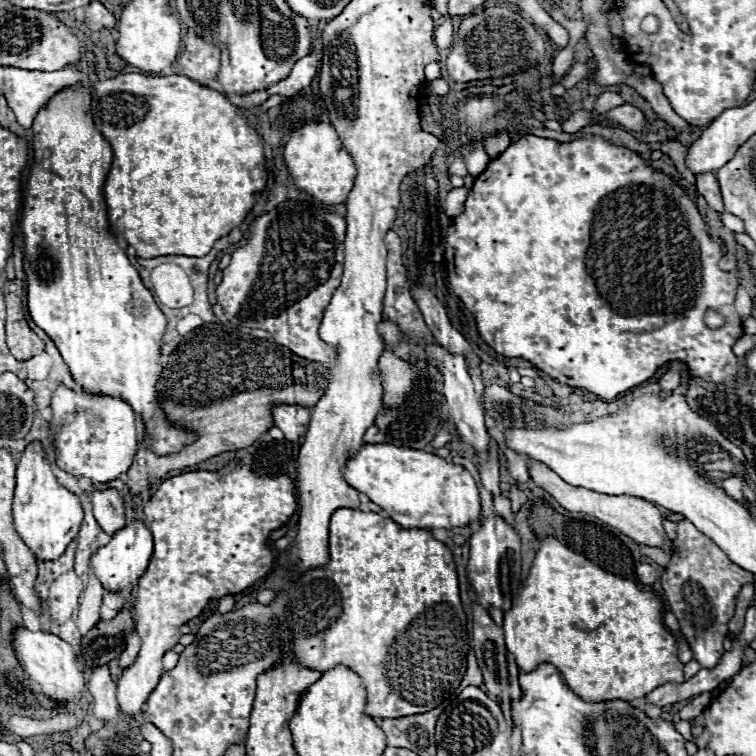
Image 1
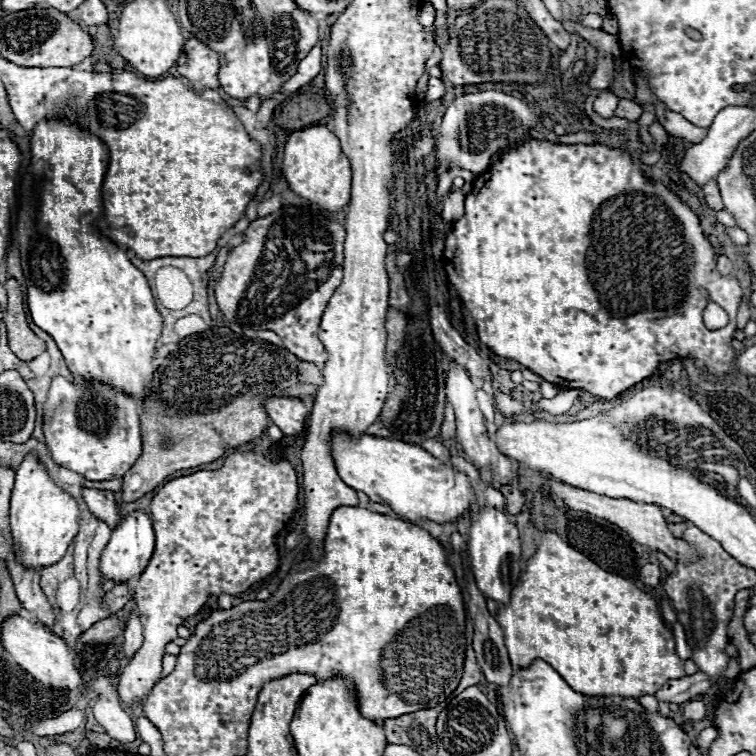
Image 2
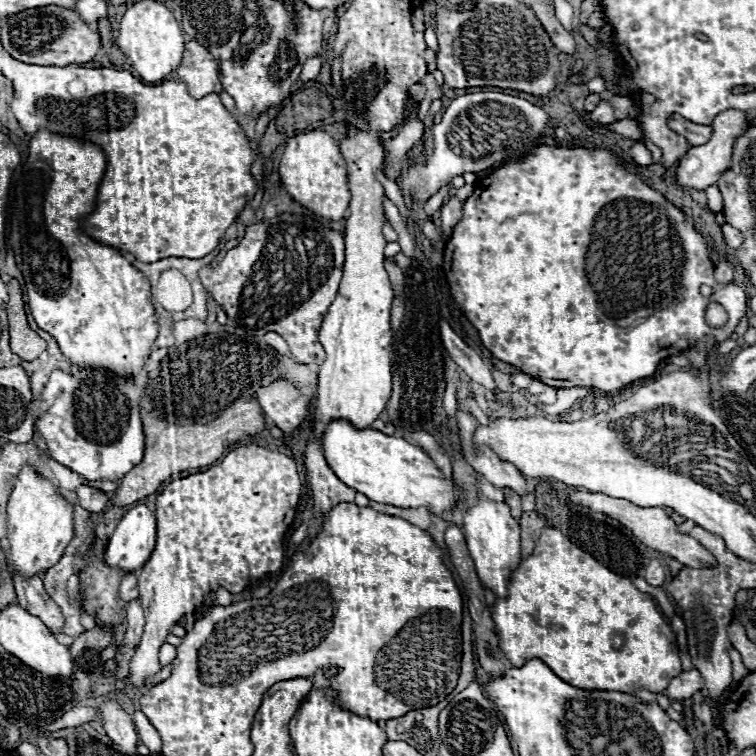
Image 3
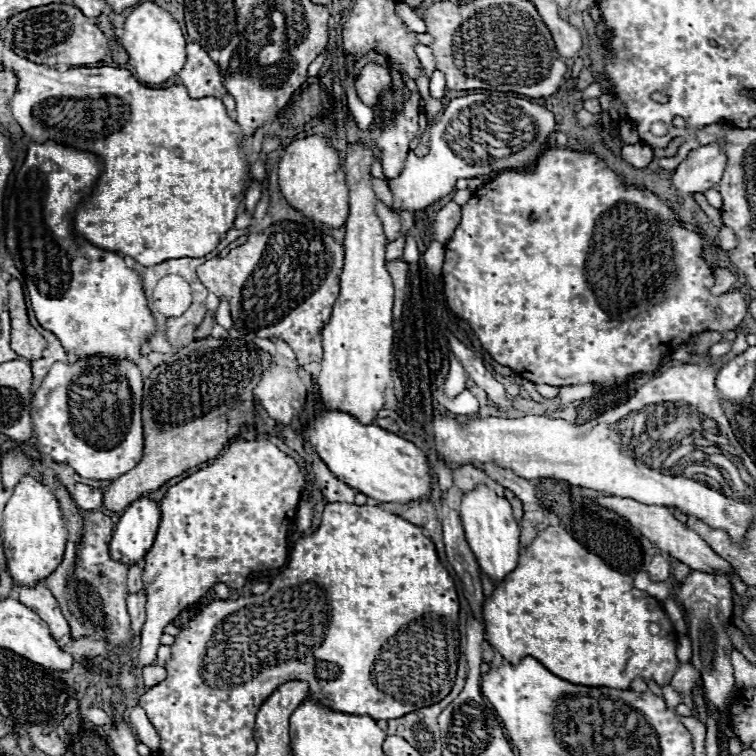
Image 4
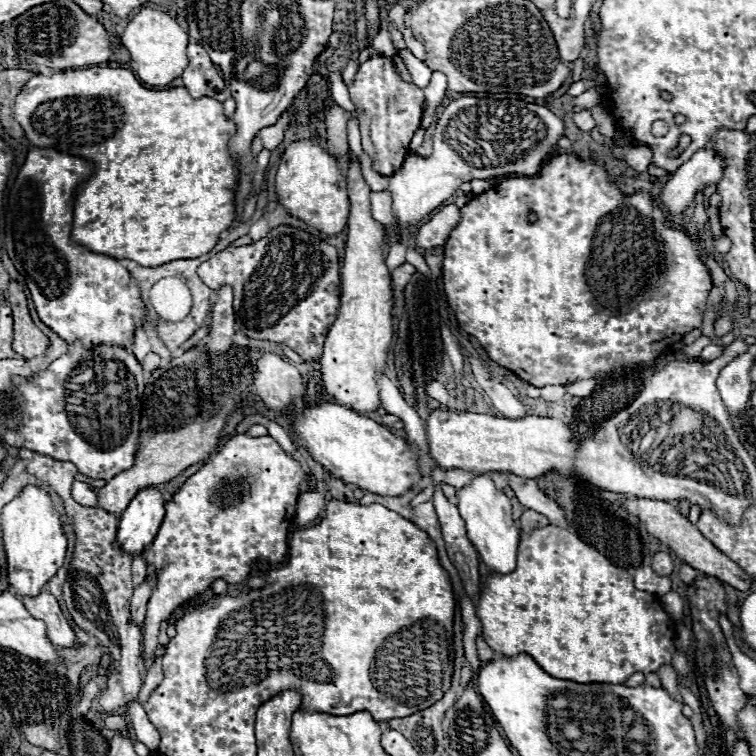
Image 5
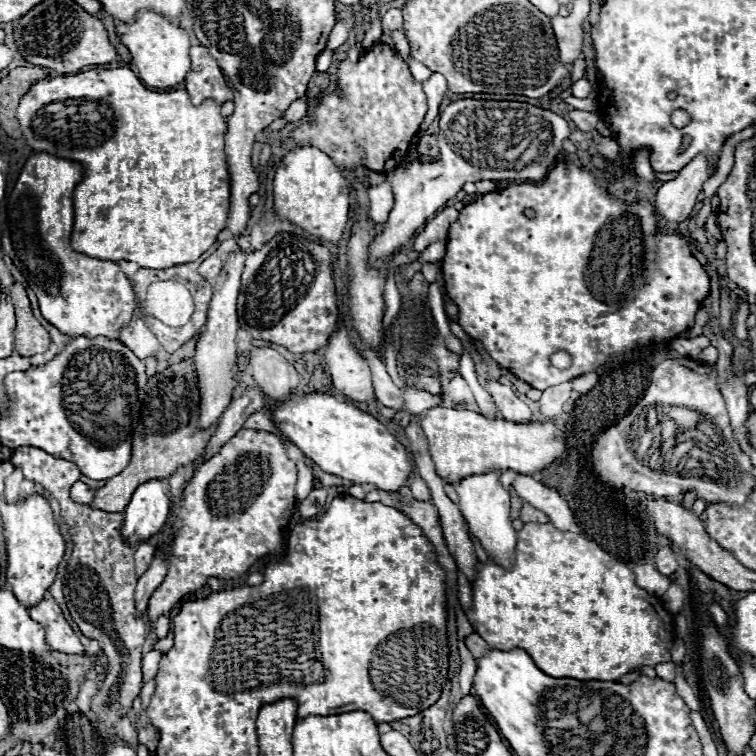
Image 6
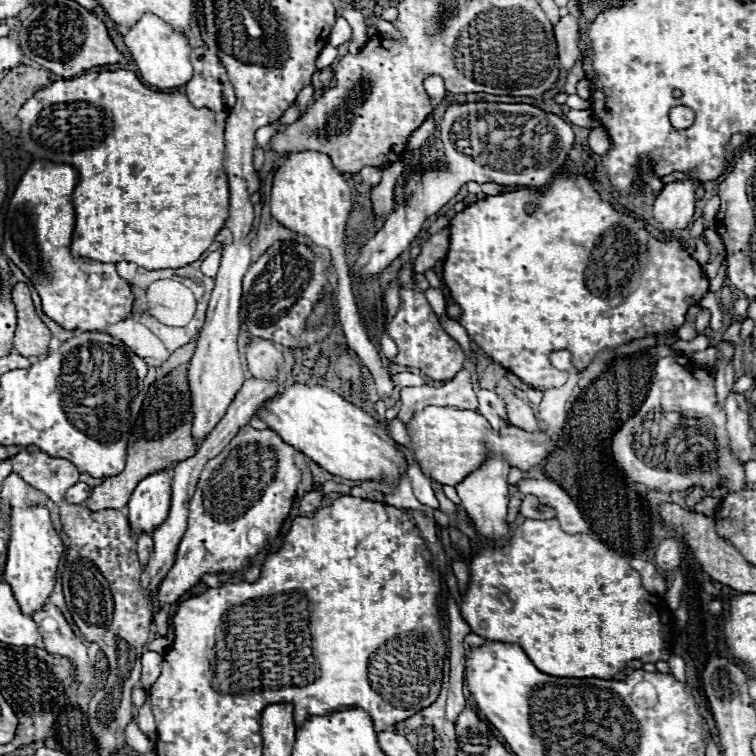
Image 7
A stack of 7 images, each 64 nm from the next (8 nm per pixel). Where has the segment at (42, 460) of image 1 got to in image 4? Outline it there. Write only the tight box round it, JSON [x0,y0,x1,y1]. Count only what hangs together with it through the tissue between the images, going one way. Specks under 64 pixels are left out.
[4,476,66,586]

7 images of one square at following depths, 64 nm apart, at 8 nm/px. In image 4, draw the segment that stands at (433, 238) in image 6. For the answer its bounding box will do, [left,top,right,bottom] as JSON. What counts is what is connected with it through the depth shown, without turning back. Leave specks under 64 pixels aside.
[432,202,460,244]

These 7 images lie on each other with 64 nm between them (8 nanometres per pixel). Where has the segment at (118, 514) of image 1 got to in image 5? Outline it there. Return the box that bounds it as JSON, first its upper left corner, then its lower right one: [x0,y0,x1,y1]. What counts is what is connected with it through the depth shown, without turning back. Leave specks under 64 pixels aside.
[72,482,98,506]

